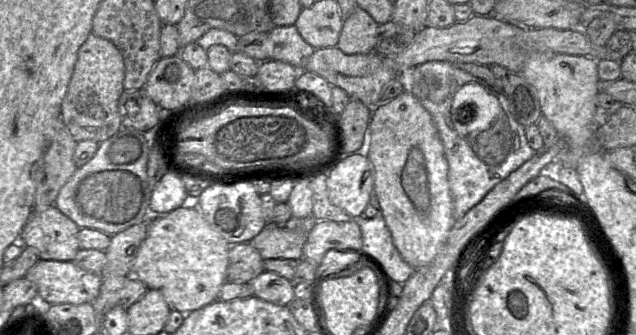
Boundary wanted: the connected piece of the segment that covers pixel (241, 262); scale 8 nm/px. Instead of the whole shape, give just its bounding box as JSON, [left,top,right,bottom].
[227,242,263,282]

